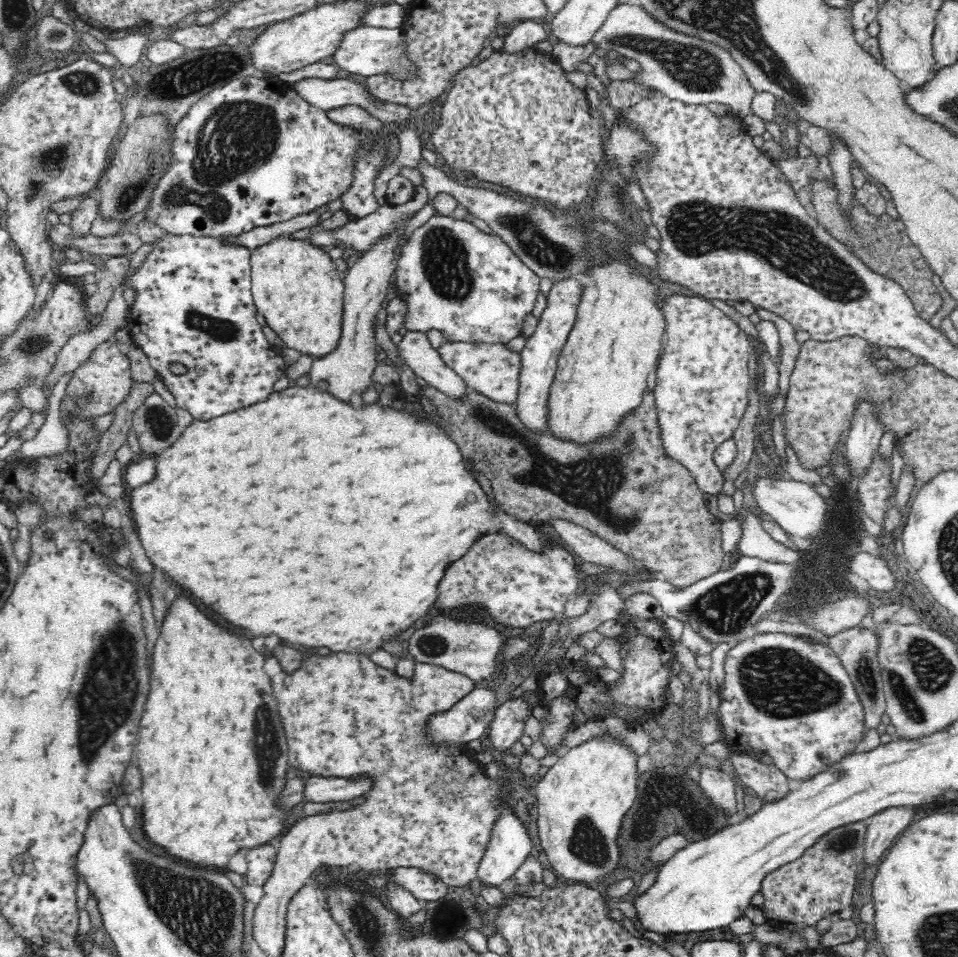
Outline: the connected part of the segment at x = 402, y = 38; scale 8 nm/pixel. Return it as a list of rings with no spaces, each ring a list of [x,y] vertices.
[[[360,26],[344,36],[343,43],[334,52],[333,58],[340,68],[352,74],[360,74],[360,76],[371,77],[387,74],[396,81],[404,81],[416,78],[420,72],[420,67],[416,65],[416,61],[408,53],[408,37],[400,28]]]

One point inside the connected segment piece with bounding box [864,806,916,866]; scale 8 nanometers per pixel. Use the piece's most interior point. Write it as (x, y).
(882, 828)

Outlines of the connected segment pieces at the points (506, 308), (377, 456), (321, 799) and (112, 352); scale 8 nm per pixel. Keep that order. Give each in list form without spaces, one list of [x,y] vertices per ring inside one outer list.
[[[434,214],[403,246],[395,270],[398,295],[406,303],[402,326],[408,331],[438,329],[446,340],[505,342],[521,334],[524,316],[533,311],[540,277],[516,256],[502,237],[486,234],[468,220]]]
[[[294,386],[294,388],[286,388],[282,392],[274,392],[266,402],[260,402],[260,404],[254,404],[254,406],[248,406],[248,408],[242,408],[240,412],[232,412],[228,416],[220,416],[216,420],[196,421],[188,428],[185,428],[186,432],[182,432],[180,440],[172,446],[172,448],[166,448],[166,452],[158,454],[158,476],[152,484],[146,484],[146,486],[140,486],[134,490],[132,494],[132,512],[136,516],[136,526],[138,526],[138,536],[142,540],[142,546],[146,550],[146,554],[150,556],[150,560],[164,568],[176,582],[180,582],[182,586],[186,586],[188,590],[192,590],[192,594],[196,598],[200,598],[204,604],[208,604],[212,610],[216,610],[218,614],[222,614],[226,620],[230,620],[234,626],[242,626],[242,628],[248,628],[252,630],[254,636],[260,636],[260,634],[278,634],[282,640],[290,642],[290,644],[302,644],[302,646],[326,646],[330,650],[342,650],[342,652],[356,652],[356,654],[368,654],[370,655],[374,650],[378,650],[384,642],[392,640],[392,638],[398,638],[400,634],[404,634],[408,628],[412,628],[418,620],[422,620],[428,610],[432,608],[432,604],[436,602],[436,596],[438,596],[438,584],[440,580],[444,578],[446,570],[450,568],[450,564],[454,564],[456,560],[460,560],[464,554],[468,554],[468,550],[476,544],[476,540],[484,534],[504,534],[509,537],[519,540],[526,547],[536,551],[541,548],[540,537],[536,532],[535,524],[524,522],[518,519],[518,517],[508,514],[500,503],[494,500],[490,494],[486,494],[486,490],[482,488],[480,482],[476,482],[476,478],[468,472],[468,464],[464,462],[463,452],[460,451],[458,443],[448,432],[437,424],[432,419],[427,418],[423,413],[422,408],[417,405],[414,406],[414,410],[418,414],[412,414],[412,412],[406,412],[406,410],[398,410],[398,408],[390,408],[390,406],[382,406],[382,404],[364,404],[362,408],[354,408],[350,402],[344,402],[344,400],[338,400],[336,396],[332,396],[330,392],[322,392],[318,388],[302,388],[302,386]]]
[[[304,775],[304,800],[317,803],[348,801],[364,795],[369,790],[367,779],[348,781]]]
[[[104,342],[91,355],[88,363],[80,364],[80,368],[72,372],[72,380],[66,386],[66,393],[61,399],[60,416],[62,421],[68,412],[82,413],[84,417],[98,417],[109,412],[114,413],[116,408],[122,407],[132,394],[132,370],[130,358],[126,356],[124,348],[117,342]]]

